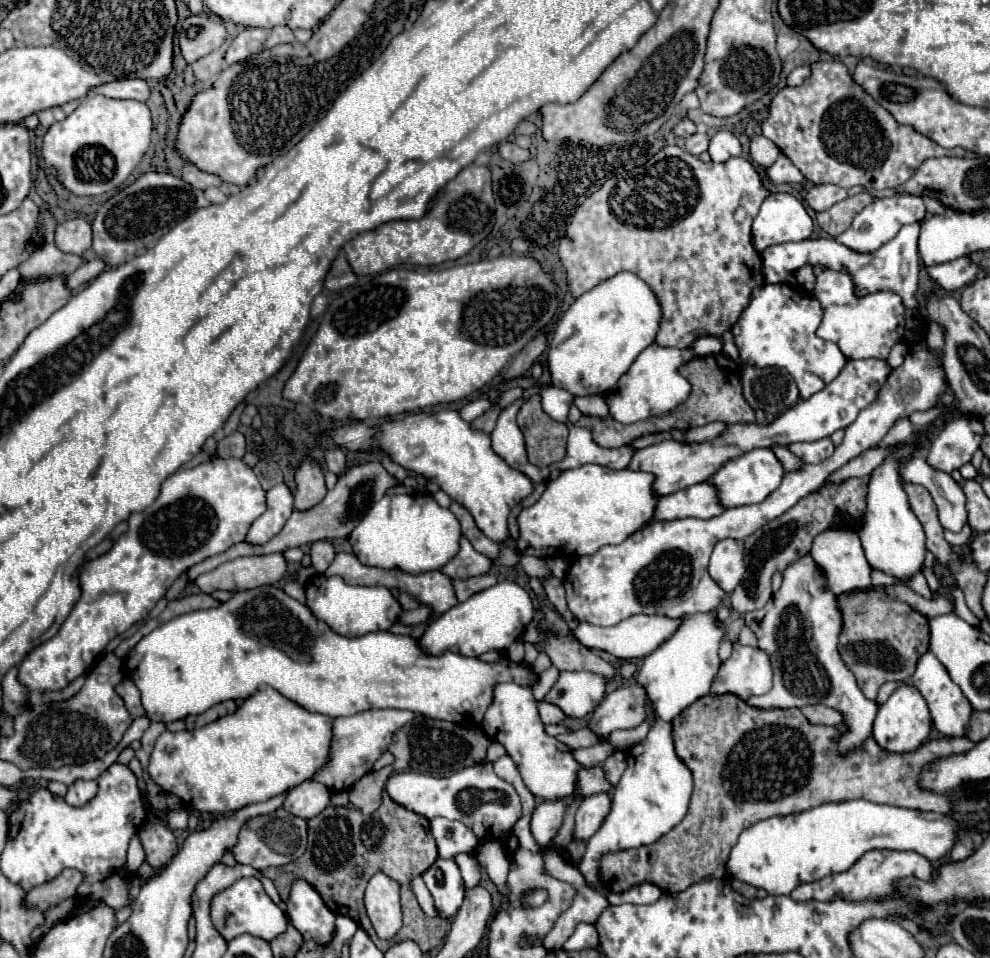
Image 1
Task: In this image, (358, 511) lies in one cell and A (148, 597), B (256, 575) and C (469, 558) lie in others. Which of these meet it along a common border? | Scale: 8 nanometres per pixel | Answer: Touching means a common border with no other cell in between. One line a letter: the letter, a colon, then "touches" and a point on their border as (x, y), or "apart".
A: touches (215, 554)
B: touches (235, 559)
C: apart

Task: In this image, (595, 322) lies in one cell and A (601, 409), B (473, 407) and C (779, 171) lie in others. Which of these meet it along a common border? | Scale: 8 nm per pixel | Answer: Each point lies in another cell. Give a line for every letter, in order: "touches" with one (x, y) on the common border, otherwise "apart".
A: touches (590, 394)
B: apart
C: apart

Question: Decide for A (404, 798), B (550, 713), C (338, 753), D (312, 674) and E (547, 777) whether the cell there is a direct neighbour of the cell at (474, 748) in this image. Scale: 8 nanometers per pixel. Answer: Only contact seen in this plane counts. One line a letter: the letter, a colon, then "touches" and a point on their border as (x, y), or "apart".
A: touches (440, 776)
B: apart
C: touches (398, 731)
D: touches (446, 720)
E: touches (485, 733)

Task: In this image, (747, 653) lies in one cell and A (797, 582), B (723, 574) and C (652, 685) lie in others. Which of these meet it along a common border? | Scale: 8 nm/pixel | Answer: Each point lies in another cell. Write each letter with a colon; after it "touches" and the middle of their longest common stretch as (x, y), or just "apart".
A: touches (772, 673)
B: apart
C: touches (714, 678)

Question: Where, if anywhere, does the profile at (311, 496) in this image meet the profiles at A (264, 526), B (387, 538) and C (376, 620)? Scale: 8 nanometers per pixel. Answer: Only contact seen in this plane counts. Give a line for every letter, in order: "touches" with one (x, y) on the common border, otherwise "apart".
A: touches (293, 501)
B: apart
C: apart

